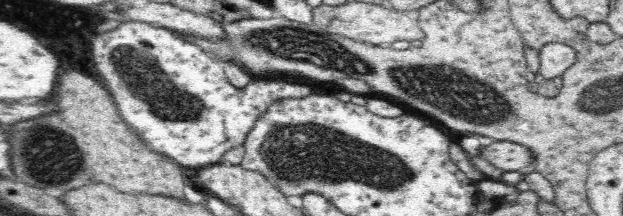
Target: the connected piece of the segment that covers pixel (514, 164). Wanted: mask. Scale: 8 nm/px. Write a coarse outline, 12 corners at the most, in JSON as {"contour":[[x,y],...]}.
{"contour":[[494,141],[479,157],[502,171],[532,163],[531,151],[512,141]]}

